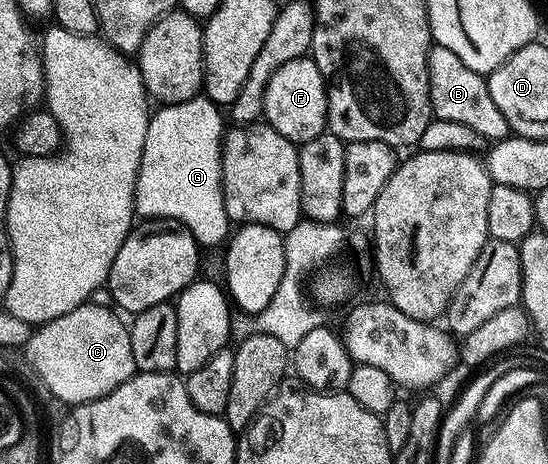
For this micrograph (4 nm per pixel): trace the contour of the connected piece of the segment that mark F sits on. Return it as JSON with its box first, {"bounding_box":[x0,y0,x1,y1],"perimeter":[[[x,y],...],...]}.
{"bounding_box":[263,57,327,145],"perimeter":[[[310,57],[285,61],[269,81],[263,94],[263,119],[281,137],[302,145],[327,131],[327,83]]]}

